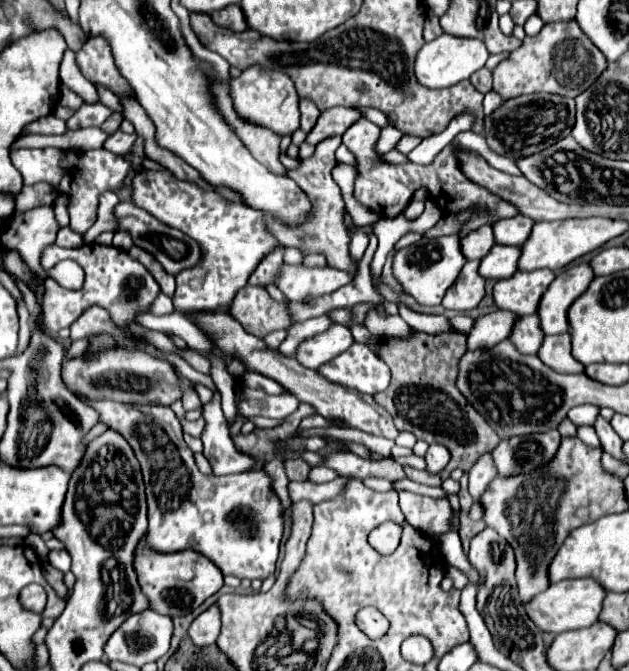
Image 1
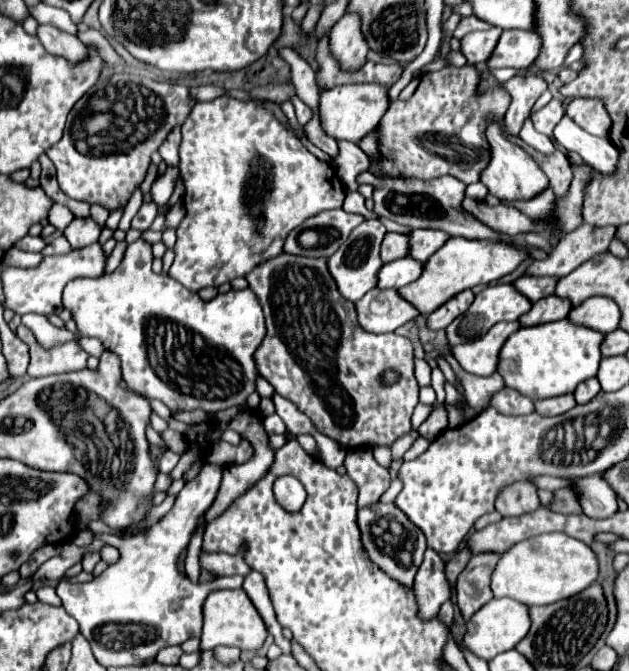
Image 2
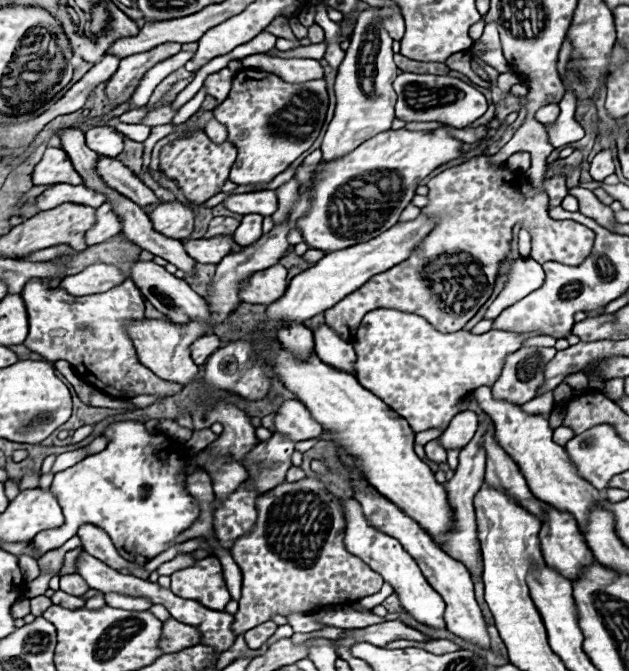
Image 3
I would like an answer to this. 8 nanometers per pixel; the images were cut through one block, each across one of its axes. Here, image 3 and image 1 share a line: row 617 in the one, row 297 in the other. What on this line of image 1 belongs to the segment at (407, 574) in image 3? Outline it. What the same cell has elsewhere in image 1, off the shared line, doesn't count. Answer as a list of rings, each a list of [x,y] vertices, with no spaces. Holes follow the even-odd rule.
[[[442,236],[442,238],[422,238],[406,248],[396,250],[392,260],[392,274],[398,284],[422,306],[438,306],[446,294],[446,290],[458,278],[466,258],[460,252],[458,236]]]

